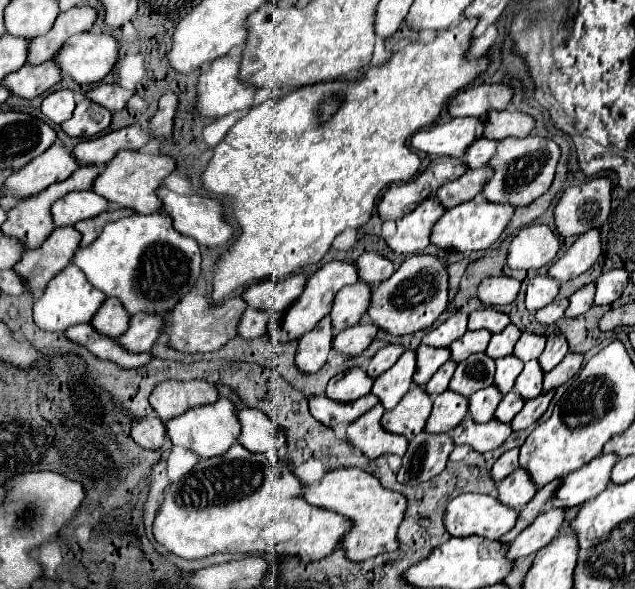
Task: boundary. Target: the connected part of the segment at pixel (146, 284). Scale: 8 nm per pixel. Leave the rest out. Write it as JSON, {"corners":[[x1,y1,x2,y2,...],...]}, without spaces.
{"corners":[[163,213,153,215,131,215,119,221,111,221,111,225,103,227,103,233,87,247,79,247,71,259,73,265,77,265,87,281,103,291,107,297,115,297,121,301,121,305,127,309,129,315,135,313,167,313,171,311,195,285,201,273,201,251,195,239,181,235,173,229,171,217]]}

